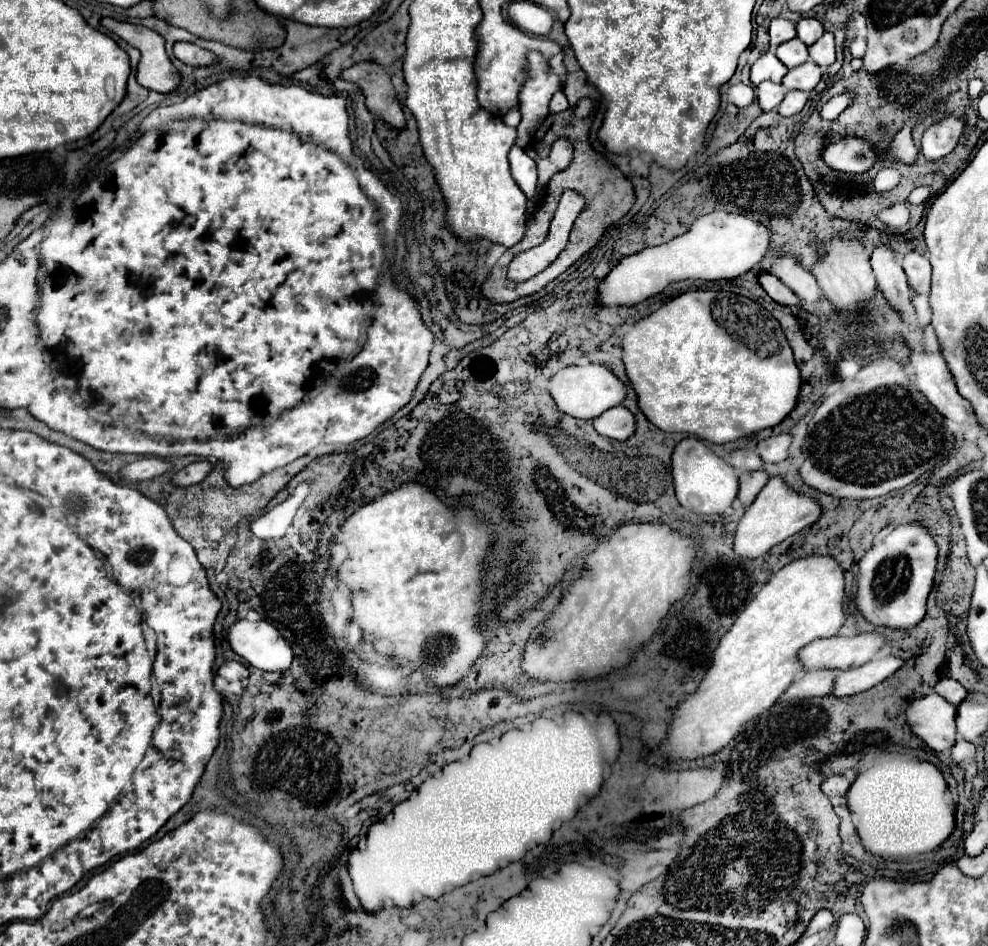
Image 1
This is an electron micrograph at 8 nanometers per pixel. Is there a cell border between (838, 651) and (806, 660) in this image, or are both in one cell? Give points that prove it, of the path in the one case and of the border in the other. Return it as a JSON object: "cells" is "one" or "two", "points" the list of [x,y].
{"cells":"one","points":[[822,660]]}

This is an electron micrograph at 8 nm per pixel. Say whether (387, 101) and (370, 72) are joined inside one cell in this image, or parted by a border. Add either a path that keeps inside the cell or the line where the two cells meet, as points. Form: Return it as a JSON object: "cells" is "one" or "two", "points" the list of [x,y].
{"cells":"one","points":[[377,89]]}

